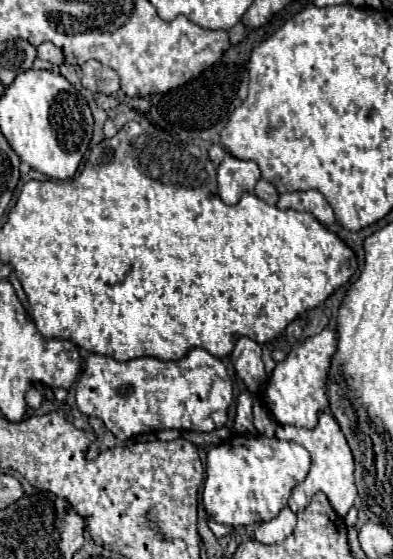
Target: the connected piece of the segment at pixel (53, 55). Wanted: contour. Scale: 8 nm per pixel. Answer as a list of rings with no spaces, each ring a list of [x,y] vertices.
[[[50,42],[42,43],[42,45],[38,45],[36,49],[38,49],[38,57],[40,57],[40,59],[46,59],[46,61],[57,66],[60,66],[64,62],[61,49]]]

